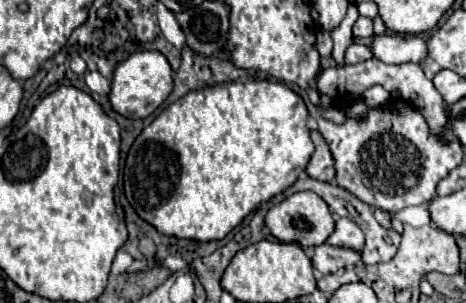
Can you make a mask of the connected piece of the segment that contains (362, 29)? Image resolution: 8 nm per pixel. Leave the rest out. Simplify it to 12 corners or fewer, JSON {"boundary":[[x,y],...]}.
{"boundary":[[359,16],[353,26],[355,38],[373,34],[371,18]]}

